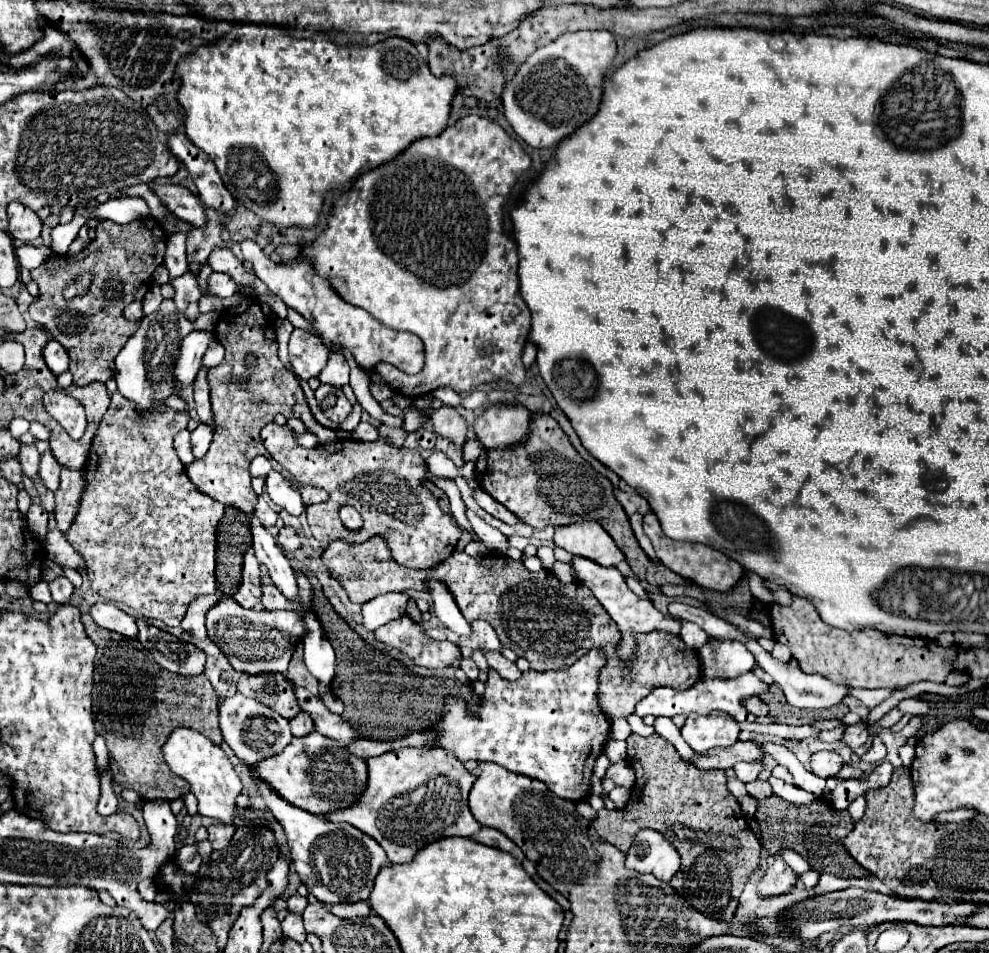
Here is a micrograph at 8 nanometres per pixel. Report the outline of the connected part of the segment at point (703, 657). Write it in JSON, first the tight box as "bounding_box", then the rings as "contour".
{"bounding_box":[697,638,755,680],"contour":[[[709,638],[706,644],[697,650],[697,654],[701,664],[701,674],[707,678],[729,680],[749,672],[751,666],[755,666],[753,654],[739,642],[722,644],[721,650],[716,650],[716,639]]]}

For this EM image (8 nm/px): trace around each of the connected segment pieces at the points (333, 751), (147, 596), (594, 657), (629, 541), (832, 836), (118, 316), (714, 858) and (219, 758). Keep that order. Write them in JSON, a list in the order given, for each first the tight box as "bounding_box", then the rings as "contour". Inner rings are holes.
[{"bounding_box":[255,730,367,814],"contour":[[[315,730],[305,738],[293,738],[281,754],[255,764],[255,774],[267,780],[287,802],[313,814],[327,814],[355,806],[367,786],[367,762],[347,752],[341,742]]]},{"bounding_box":[65,392,225,626],"contour":[[[119,392],[113,394],[109,410],[105,412],[99,432],[95,436],[95,442],[91,446],[89,452],[89,462],[85,464],[87,472],[87,486],[85,492],[81,494],[81,504],[79,504],[79,512],[71,524],[71,528],[65,532],[67,542],[85,558],[85,570],[87,570],[87,578],[91,584],[91,590],[97,592],[99,596],[103,596],[105,600],[117,602],[117,604],[125,604],[137,612],[141,612],[145,618],[157,618],[161,622],[165,622],[167,626],[179,626],[189,602],[193,602],[193,598],[197,596],[205,596],[205,594],[215,594],[215,550],[217,550],[217,524],[225,514],[225,506],[221,502],[217,502],[215,498],[209,498],[207,494],[201,494],[193,482],[189,482],[189,476],[185,474],[185,466],[181,464],[175,448],[173,448],[173,438],[175,434],[179,434],[183,428],[187,428],[189,422],[189,414],[187,412],[177,412],[171,408],[159,408],[155,410],[151,416],[139,418],[135,414],[135,406],[133,402],[125,400]]]},{"bounding_box":[433,650,609,802],"contour":[[[591,650],[567,670],[527,670],[517,682],[509,682],[493,670],[485,684],[485,696],[481,698],[481,708],[477,712],[469,712],[461,700],[447,698],[443,720],[433,726],[441,734],[441,740],[435,742],[435,746],[453,752],[461,762],[493,762],[507,768],[509,772],[537,778],[545,782],[545,786],[549,786],[549,790],[559,798],[573,802],[583,800],[591,790],[589,782],[593,764],[595,758],[603,752],[603,744],[609,732],[609,720],[597,704],[597,674],[603,664],[605,654],[601,650]]]},{"bounding_box":[477,414,693,586],"contour":[[[547,414],[533,416],[531,434],[523,446],[515,446],[509,450],[483,450],[477,460],[477,480],[483,490],[487,490],[519,520],[527,522],[533,528],[545,528],[547,524],[563,526],[579,520],[597,520],[621,548],[639,580],[645,580],[653,586],[693,584],[691,580],[681,578],[679,574],[665,568],[661,562],[653,562],[647,558],[631,530],[625,510],[621,510],[619,502],[613,496],[613,484],[579,456],[557,420]]]},{"bounding_box":[755,794,871,878],"contour":[[[773,794],[759,800],[755,822],[761,826],[763,848],[769,854],[775,854],[779,850],[779,844],[785,844],[799,852],[819,874],[829,872],[839,878],[871,878],[871,872],[861,868],[843,846],[845,836],[853,830],[849,814],[845,810],[835,810],[827,798],[817,798],[813,804],[793,804]]]},{"bounding_box":[29,218,167,386],"contour":[[[155,218],[135,220],[125,226],[103,220],[97,226],[97,236],[75,258],[55,256],[51,262],[43,262],[39,268],[31,270],[41,294],[29,306],[29,314],[67,348],[71,356],[69,372],[73,374],[73,384],[85,386],[93,380],[105,384],[113,378],[115,354],[137,332],[137,326],[141,326],[141,320],[127,320],[123,308],[147,294],[153,270],[163,264],[165,242],[167,234]],[[81,274],[91,274],[87,294],[65,300],[63,290]]]},{"bounding_box":[591,734,761,922],"contour":[[[631,734],[627,738],[627,762],[635,772],[635,786],[633,786],[633,794],[631,794],[627,808],[623,808],[619,812],[609,812],[605,808],[599,810],[595,820],[591,820],[593,828],[597,830],[597,834],[603,840],[611,842],[621,852],[629,850],[629,846],[633,844],[633,838],[637,836],[639,830],[651,828],[651,830],[661,832],[677,848],[677,852],[681,856],[681,868],[671,878],[669,884],[697,910],[701,910],[713,918],[721,918],[721,920],[729,922],[731,916],[735,914],[739,896],[741,896],[747,880],[751,878],[751,874],[755,874],[759,870],[761,844],[757,842],[755,834],[751,832],[751,828],[739,808],[739,802],[727,790],[725,772],[723,770],[701,770],[701,768],[693,766],[691,762],[685,762],[677,754],[675,746],[671,742],[667,742],[665,738],[661,738],[659,734],[647,736],[647,738],[643,738],[639,734]]]},{"bounding_box":[163,728,243,824],"contour":[[[189,728],[173,730],[163,746],[163,754],[165,754],[165,760],[167,760],[169,768],[173,770],[173,774],[179,774],[181,778],[185,778],[191,784],[191,792],[199,800],[201,814],[215,818],[223,824],[233,824],[233,820],[237,818],[235,798],[241,794],[243,786],[241,786],[241,780],[235,774],[227,754],[217,744],[213,744],[209,738],[205,738],[197,730],[189,730]]]}]

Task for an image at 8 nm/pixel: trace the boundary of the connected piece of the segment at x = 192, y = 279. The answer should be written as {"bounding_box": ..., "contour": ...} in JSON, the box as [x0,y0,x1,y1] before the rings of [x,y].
{"bounding_box":[171,272,201,320],"contour":[[[187,272],[179,278],[171,280],[173,288],[175,288],[175,306],[185,314],[187,320],[195,320],[201,312],[199,312],[199,298],[201,298],[201,290],[197,284],[197,276]]]}

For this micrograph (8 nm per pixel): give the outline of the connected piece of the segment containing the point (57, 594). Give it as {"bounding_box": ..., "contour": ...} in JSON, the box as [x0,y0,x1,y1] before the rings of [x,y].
{"bounding_box":[49,578,75,606],"contour":[[[55,578],[49,586],[51,586],[53,602],[55,602],[55,604],[59,604],[59,606],[67,604],[67,602],[69,602],[69,598],[71,598],[71,594],[73,594],[73,590],[75,590],[75,586],[73,586],[67,578]]]}

